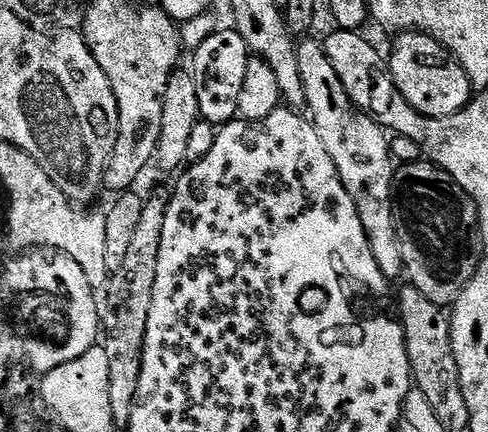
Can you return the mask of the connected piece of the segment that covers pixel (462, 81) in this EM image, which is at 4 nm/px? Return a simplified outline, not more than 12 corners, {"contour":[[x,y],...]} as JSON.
{"contour":[[403,31],[389,72],[418,113],[448,117],[471,81],[447,46]]}

